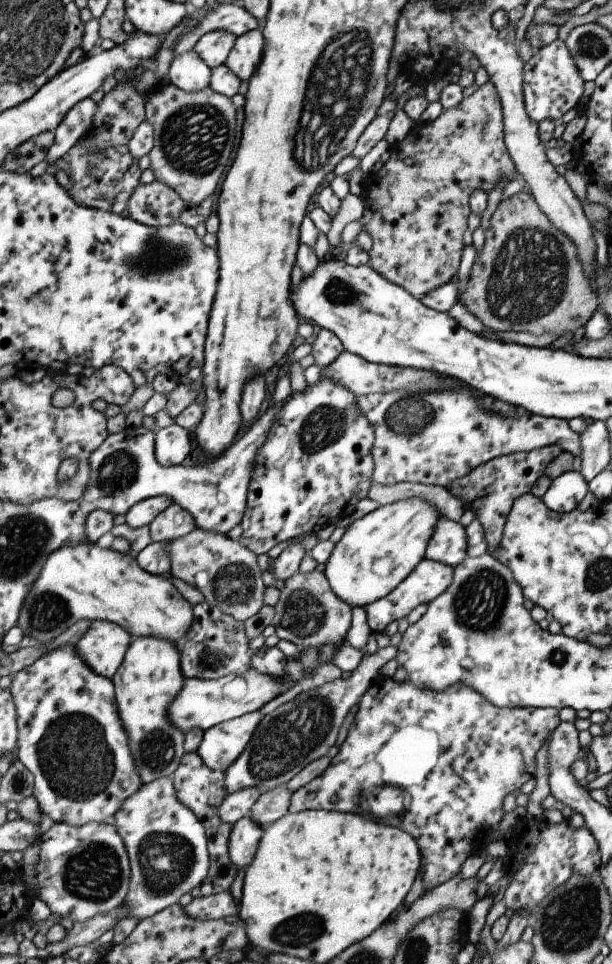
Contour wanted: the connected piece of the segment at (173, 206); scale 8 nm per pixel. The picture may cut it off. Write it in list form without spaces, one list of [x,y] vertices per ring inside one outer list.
[[[157,180],[149,184],[139,184],[126,203],[129,218],[151,228],[177,223],[184,208],[181,198]]]

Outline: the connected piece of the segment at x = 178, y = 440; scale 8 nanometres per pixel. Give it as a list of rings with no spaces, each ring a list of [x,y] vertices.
[[[175,424],[155,430],[153,447],[157,464],[165,467],[181,465],[190,451],[188,432]]]

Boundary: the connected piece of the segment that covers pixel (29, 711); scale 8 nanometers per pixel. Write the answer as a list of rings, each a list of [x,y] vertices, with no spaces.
[[[67,644],[67,646],[61,646],[61,648],[53,648],[45,654],[35,659],[35,662],[31,666],[23,668],[23,670],[17,672],[11,678],[11,684],[8,687],[11,696],[13,696],[13,704],[15,704],[15,717],[17,722],[17,761],[25,766],[28,772],[31,772],[33,776],[33,792],[32,796],[39,805],[41,815],[47,816],[53,820],[53,822],[65,822],[69,826],[82,826],[86,823],[112,823],[114,822],[113,816],[115,812],[119,810],[121,802],[125,798],[131,797],[131,794],[135,794],[143,782],[139,780],[139,774],[135,770],[135,762],[133,762],[133,756],[129,752],[129,746],[127,746],[127,736],[123,732],[123,726],[121,726],[121,720],[119,720],[119,712],[117,712],[117,704],[115,704],[115,694],[112,681],[109,678],[101,677],[100,675],[91,672],[90,668],[87,668],[83,664],[83,660],[75,654],[74,646]]]

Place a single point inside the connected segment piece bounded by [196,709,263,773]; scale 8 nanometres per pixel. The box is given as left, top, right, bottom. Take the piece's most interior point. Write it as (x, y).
(221, 745)

